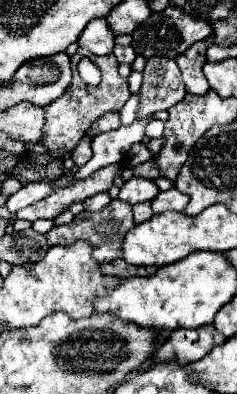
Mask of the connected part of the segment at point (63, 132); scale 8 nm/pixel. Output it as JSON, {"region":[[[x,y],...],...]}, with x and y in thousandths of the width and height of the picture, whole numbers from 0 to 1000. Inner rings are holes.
{"region":[[[329,124],[321,140],[304,145],[304,211],[295,221],[270,231],[262,246],[245,246],[228,261],[194,266],[186,272],[186,287],[194,287],[194,312],[186,312],[186,348],[177,348],[177,368],[203,378],[203,393],[219,398],[253,398],[262,388],[287,388],[321,373],[321,363],[354,348],[354,338],[371,332],[371,322],[414,302],[430,297],[439,287],[456,282],[506,282],[523,272],[523,261],[549,251],[549,226],[540,226],[540,206],[523,195],[506,195],[489,185],[489,170],[456,170],[456,145],[405,145],[388,140],[371,124]],[[346,145],[371,145],[422,180],[430,180],[430,206],[422,216],[388,221],[388,216],[363,216],[346,206],[346,195],[329,190],[321,180],[321,165]]]}

